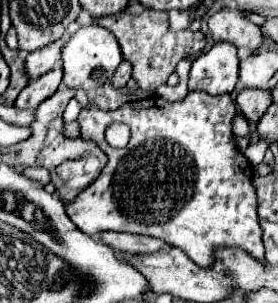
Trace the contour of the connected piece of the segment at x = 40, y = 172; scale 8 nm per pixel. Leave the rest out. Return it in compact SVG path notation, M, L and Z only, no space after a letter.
M29 167L22 171L23 175L31 179L38 179L39 183L50 182L49 171L44 167Z

